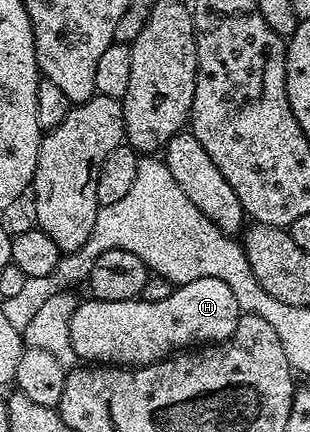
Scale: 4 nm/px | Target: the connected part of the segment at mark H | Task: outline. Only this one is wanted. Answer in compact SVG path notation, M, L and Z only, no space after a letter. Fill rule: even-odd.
M195 278L195 282L174 287L173 293L159 302L147 302L140 298L123 302L82 299L71 318L71 346L75 350L77 360L81 362L96 362L101 366L153 364L156 360L166 359L194 346L220 344L221 341L231 338L242 315L239 302L235 302L235 294L231 294L227 282L219 278Z

